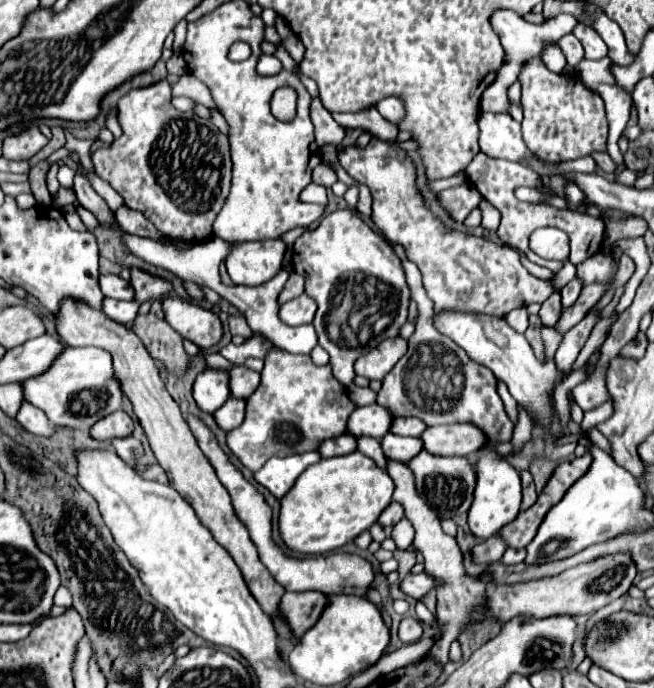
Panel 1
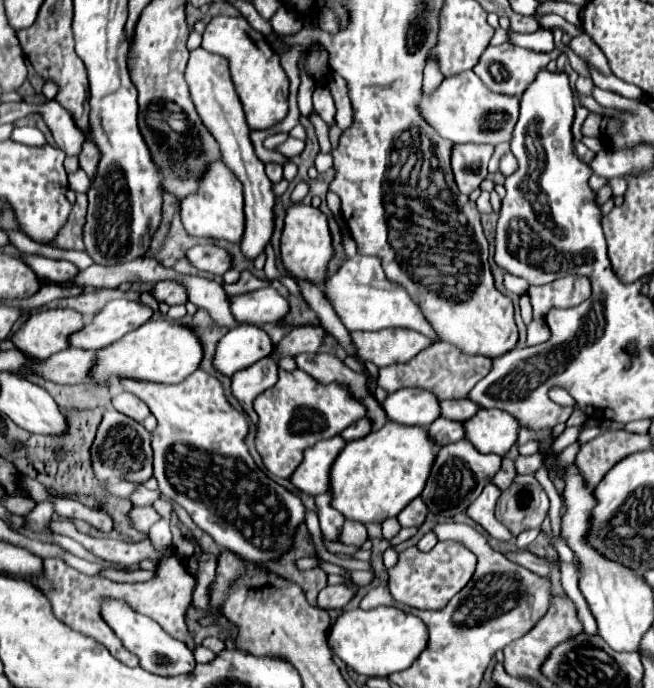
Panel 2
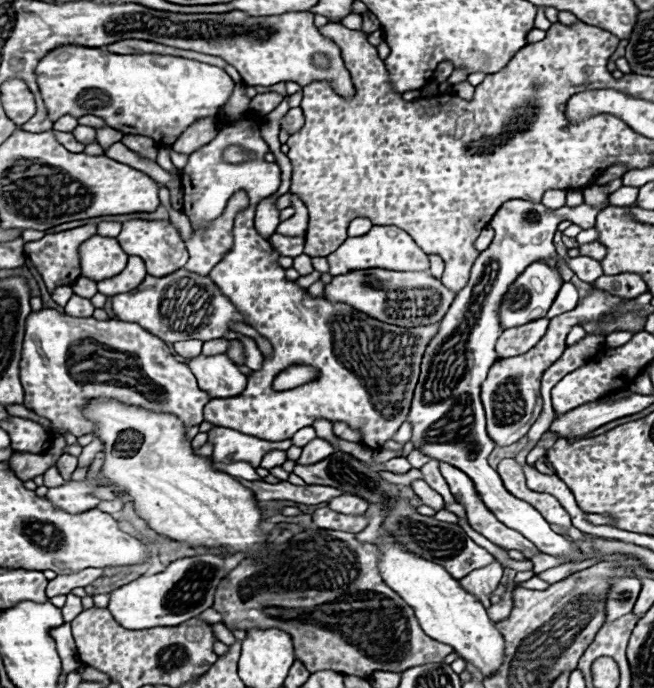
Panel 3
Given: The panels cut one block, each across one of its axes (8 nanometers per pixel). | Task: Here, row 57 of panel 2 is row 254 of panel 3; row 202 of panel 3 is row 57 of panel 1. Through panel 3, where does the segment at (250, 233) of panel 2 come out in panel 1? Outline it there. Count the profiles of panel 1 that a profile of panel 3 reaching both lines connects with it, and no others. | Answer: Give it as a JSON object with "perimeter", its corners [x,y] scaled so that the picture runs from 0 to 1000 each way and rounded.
{"perimeter":[[[361,61],[361,64],[352,70],[352,78],[349,78],[352,87],[376,87],[379,81],[382,81],[382,67],[373,64],[373,61]]]}

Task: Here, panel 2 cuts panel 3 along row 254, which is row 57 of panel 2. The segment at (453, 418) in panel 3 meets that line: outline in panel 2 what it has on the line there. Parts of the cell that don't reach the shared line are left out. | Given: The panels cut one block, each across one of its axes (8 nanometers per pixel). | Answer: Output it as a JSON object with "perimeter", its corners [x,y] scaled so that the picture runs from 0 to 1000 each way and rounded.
{"perimeter":[[[777,61],[765,64],[765,67],[746,67],[731,93],[722,99],[725,108],[752,131],[752,134],[765,134],[765,137],[780,137],[780,140],[798,140],[798,134],[810,125],[810,119],[820,113],[820,108],[835,99],[835,93],[841,87],[849,87],[858,78],[853,71],[846,73],[841,77],[823,77],[813,76],[813,73],[804,73],[804,70],[792,70],[792,67],[783,67]]]}

